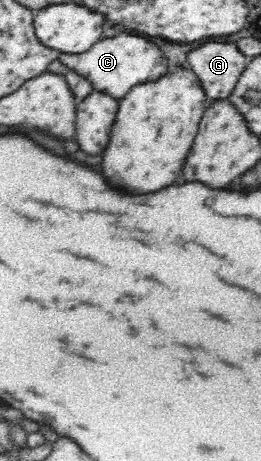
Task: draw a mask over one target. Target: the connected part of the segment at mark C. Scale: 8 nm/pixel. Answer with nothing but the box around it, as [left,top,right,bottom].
[58,31,168,100]

